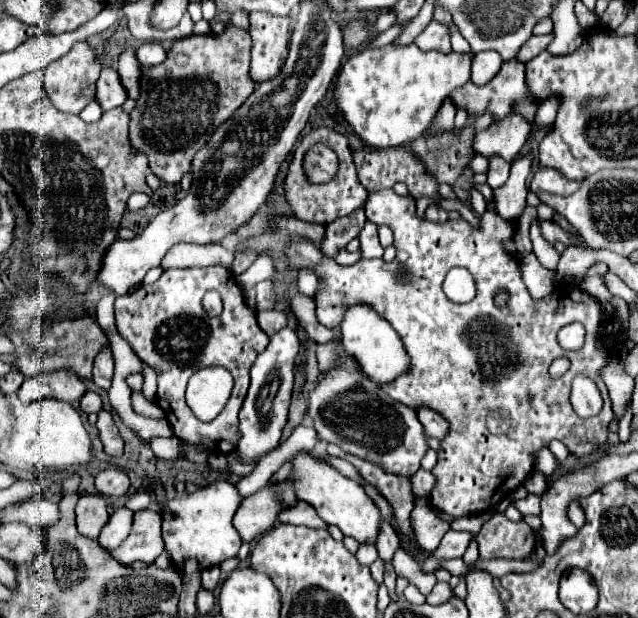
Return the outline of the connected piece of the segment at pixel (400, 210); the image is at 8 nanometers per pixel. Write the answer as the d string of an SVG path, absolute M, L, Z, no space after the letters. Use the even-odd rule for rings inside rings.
M392 188L370 192L364 210L367 220L378 226L385 224L393 229L396 249L393 263L385 263L383 259L369 259L369 261L357 261L351 267L339 267L333 259L323 255L307 239L295 239L287 249L287 257L291 267L295 269L309 267L317 273L317 277L323 279L323 287L315 297L319 323L323 323L325 327L339 327L347 305L367 303L383 319L387 319L391 327L397 331L397 335L401 337L405 351L411 359L409 369L407 373L399 375L399 379L387 385L381 385L381 389L387 395L391 395L395 401L413 409L419 405L429 405L449 423L449 431L441 439L439 461L431 471L435 475L435 487L429 493L431 505L439 511L451 513L453 517L495 509L495 505L511 491L515 491L523 483L523 479L533 471L535 451L545 447L551 439L563 441L567 449L579 459L591 459L595 453L599 453L607 439L607 425L613 417L607 387L599 377L599 369L603 369L611 361L611 351L607 347L609 339L603 339L597 335L597 327L609 319L609 317L603 317L599 303L593 301L593 297L589 297L585 291L575 287L569 287L567 293L553 291L547 299L533 301L527 287L523 285L519 263L511 253L503 249L501 235L499 233L495 235L495 231L505 231L505 223L513 223L513 221L499 217L495 211L485 211L481 215L481 229L473 229L465 219L431 223L427 219L417 217L413 197L398 195ZM451 267L465 267L473 275L475 287L477 287L477 295L473 301L459 305L445 297L441 285ZM499 289L509 291L509 303L505 309L499 309L493 301ZM573 321L579 321L585 325L585 343L577 351L567 351L557 343L557 333L563 325ZM509 347L515 347L513 363L509 361L509 353L513 351ZM565 355L573 363L573 375L563 375L561 379L551 381L549 377L551 361ZM579 373L591 377L597 389L601 391L603 415L599 413L595 417L585 419L573 411L569 393L571 393L571 381Z

